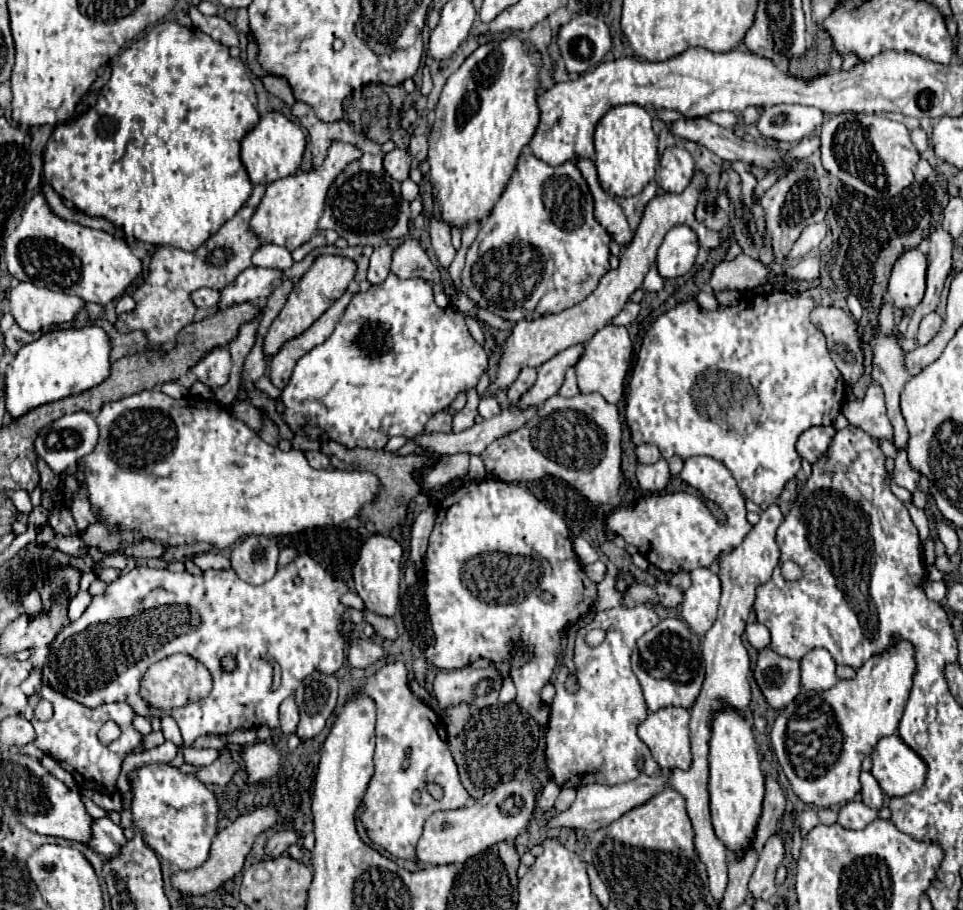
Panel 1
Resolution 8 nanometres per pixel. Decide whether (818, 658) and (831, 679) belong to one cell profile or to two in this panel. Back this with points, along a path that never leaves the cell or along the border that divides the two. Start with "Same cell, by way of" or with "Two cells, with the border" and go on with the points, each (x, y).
Same cell, by way of (828, 667)

